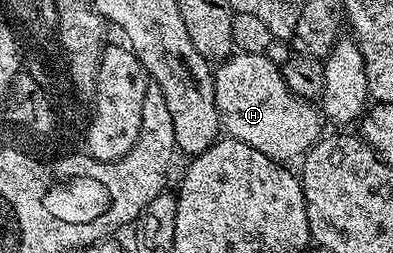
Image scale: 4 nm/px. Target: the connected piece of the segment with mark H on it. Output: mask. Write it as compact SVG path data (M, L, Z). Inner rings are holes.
M233 52L232 56L219 62L215 70L216 105L223 132L229 138L262 151L262 155L272 157L281 163L291 162L291 157L299 158L312 148L321 136L322 113L311 100L301 99L288 89L281 73L281 66L271 61L271 56L262 53Z

